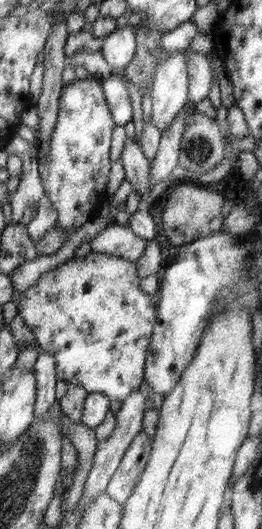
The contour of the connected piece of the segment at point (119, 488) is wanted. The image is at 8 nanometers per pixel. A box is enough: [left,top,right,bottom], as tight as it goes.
[106,430,151,504]

